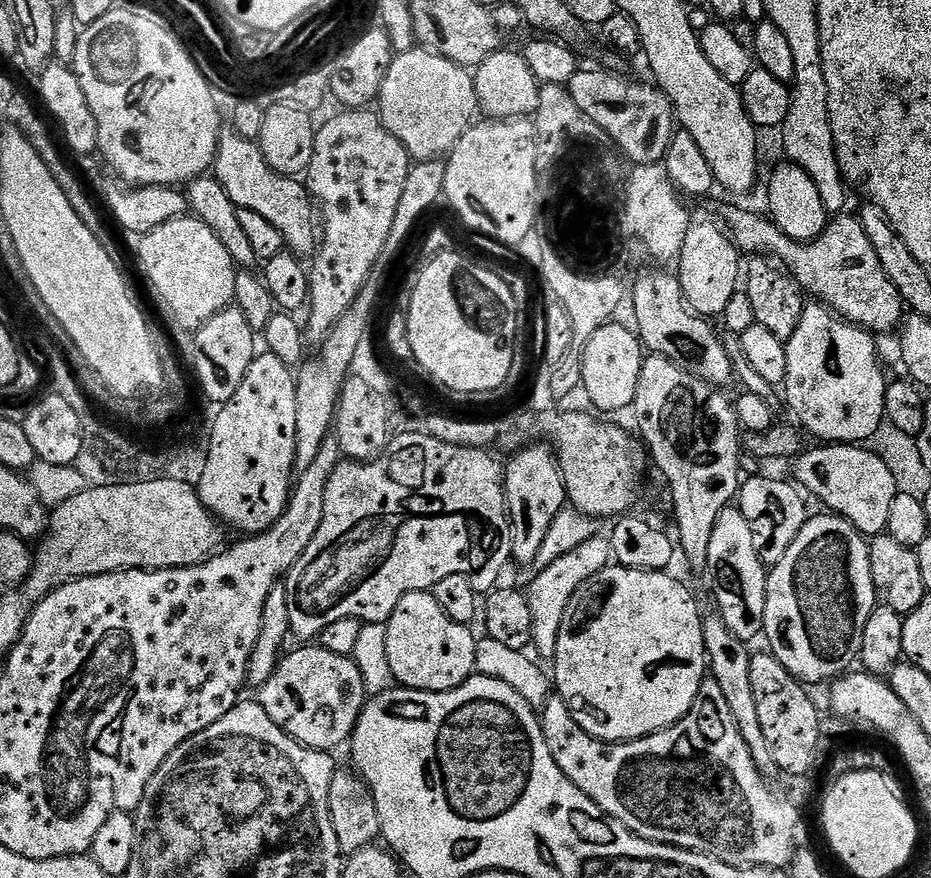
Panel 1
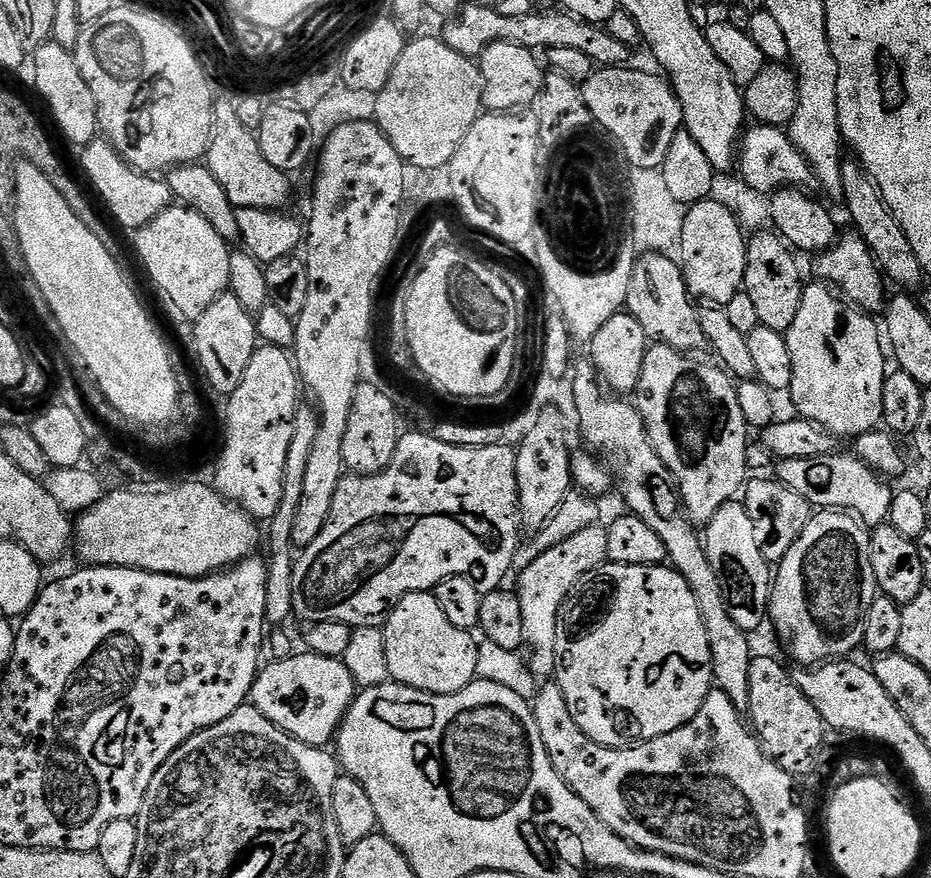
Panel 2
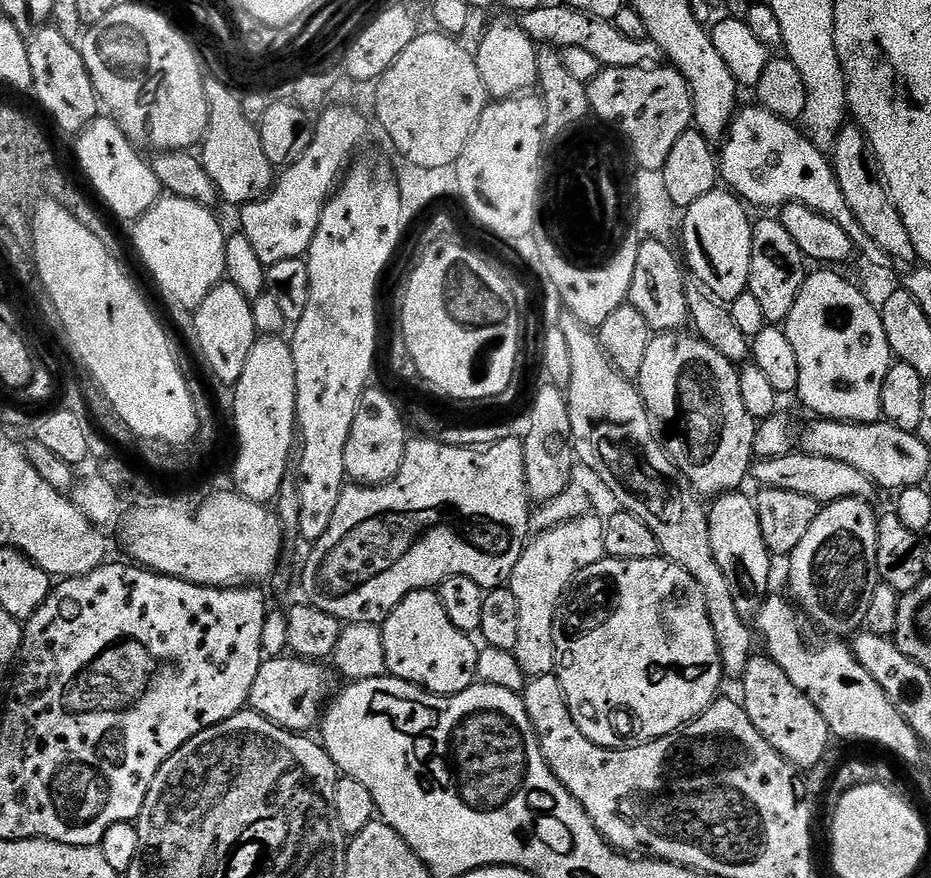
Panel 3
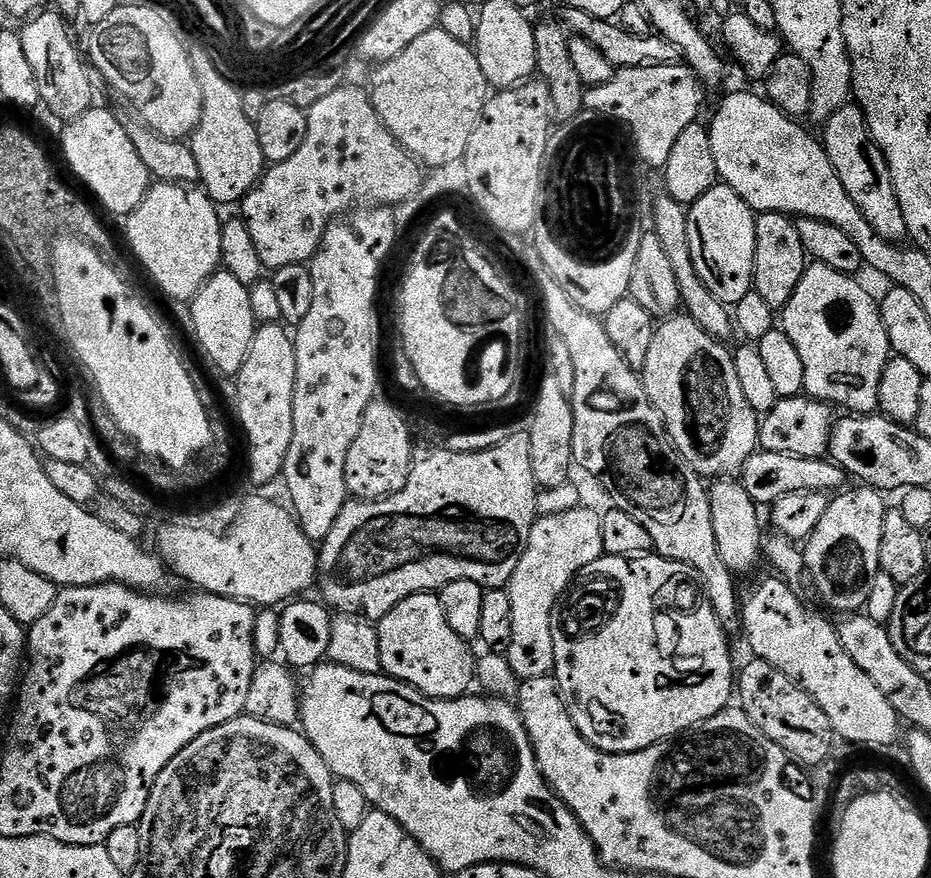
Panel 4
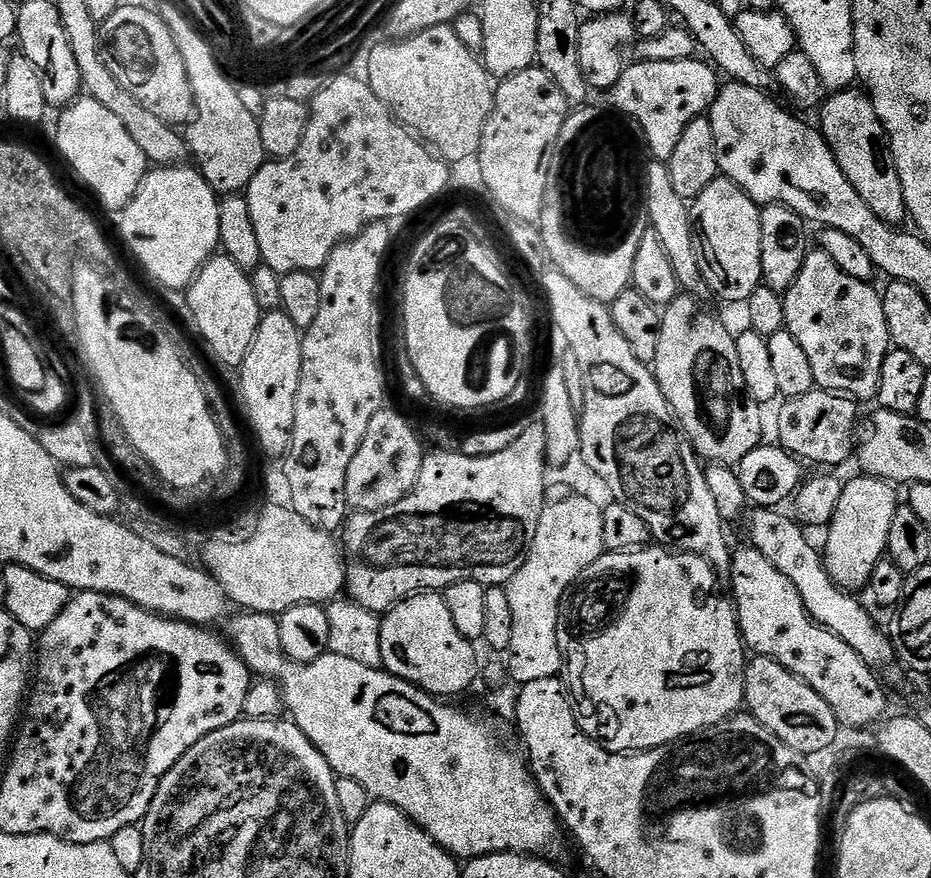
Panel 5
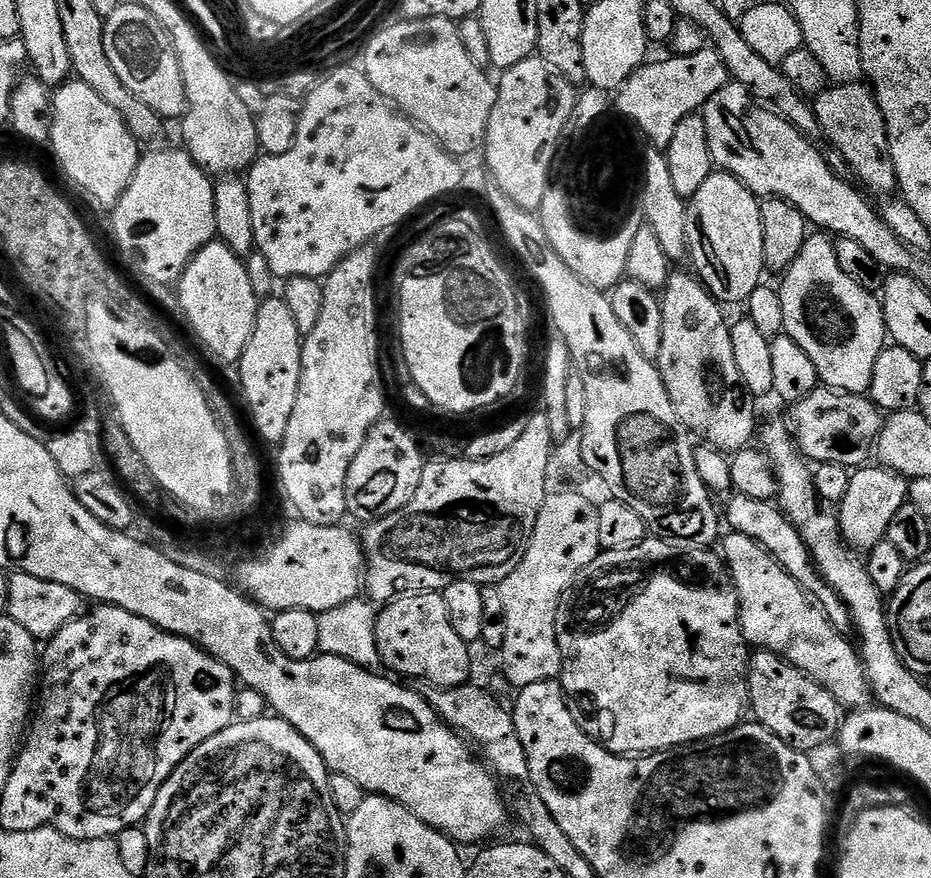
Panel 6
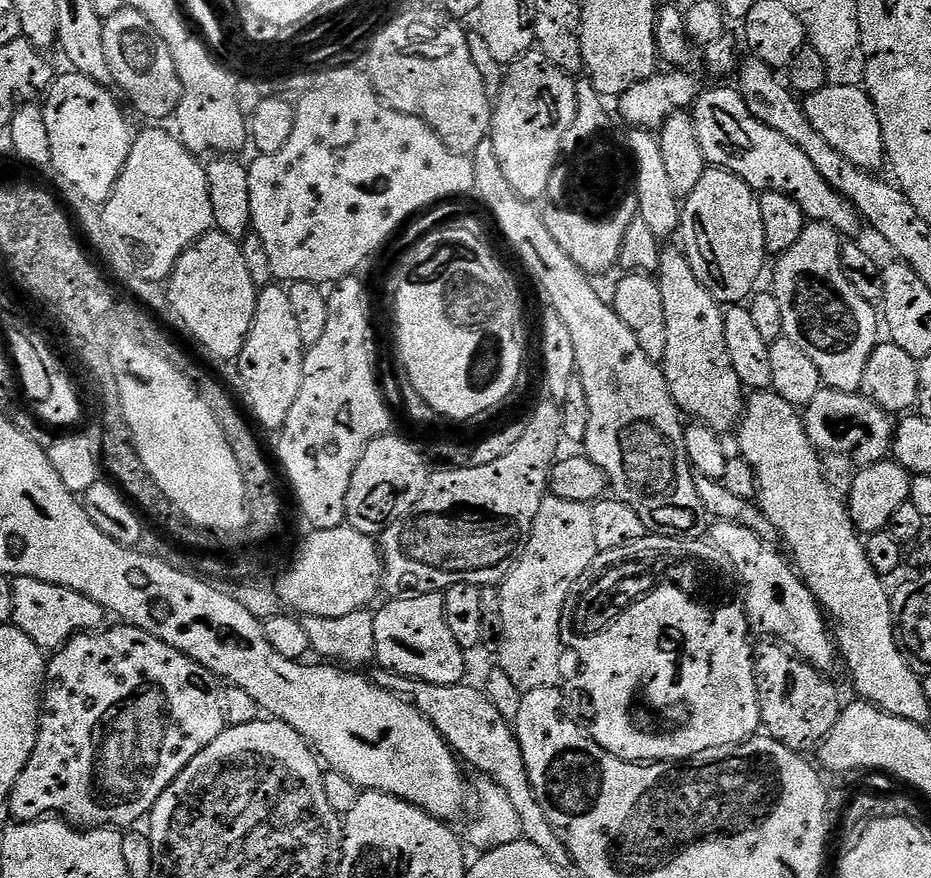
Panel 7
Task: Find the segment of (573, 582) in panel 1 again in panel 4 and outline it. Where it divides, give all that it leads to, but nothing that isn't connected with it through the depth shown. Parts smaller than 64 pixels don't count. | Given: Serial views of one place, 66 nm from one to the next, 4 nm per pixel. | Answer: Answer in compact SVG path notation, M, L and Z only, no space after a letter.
M587 506L574 510L559 512L550 516L540 516L530 530L530 542L526 542L526 550L522 554L522 562L518 562L518 570L510 577L506 591L510 594L510 615L514 617L514 638L506 653L510 662L510 670L520 681L530 678L551 676L556 670L554 658L554 634L552 633L552 614L566 589L572 585L576 575L586 566L590 566L605 555L602 542L602 516L598 511L591 512Z

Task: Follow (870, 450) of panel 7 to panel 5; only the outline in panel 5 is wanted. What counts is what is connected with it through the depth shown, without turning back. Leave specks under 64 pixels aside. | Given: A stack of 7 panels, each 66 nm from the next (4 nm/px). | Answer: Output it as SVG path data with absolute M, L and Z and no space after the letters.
M813 390L802 394L798 398L793 400L784 400L781 403L780 413L776 416L776 436L778 439L779 447L783 448L785 452L789 452L790 455L796 457L801 462L807 462L809 460L812 464L844 464L847 460L851 461L854 456L854 445L858 440L858 432L856 436L856 408L858 408L857 401L853 400L850 396L842 396L839 392L825 392L823 390Z

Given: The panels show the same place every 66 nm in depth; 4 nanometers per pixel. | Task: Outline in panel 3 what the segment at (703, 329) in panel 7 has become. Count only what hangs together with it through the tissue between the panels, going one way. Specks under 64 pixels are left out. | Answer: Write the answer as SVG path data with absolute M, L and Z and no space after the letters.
M677 330L653 335L650 346L646 346L646 359L642 362L638 387L640 397L648 408L648 415L662 429L662 443L667 448L670 459L692 483L697 496L715 498L726 492L737 491L741 487L740 483L749 479L750 469L754 464L758 422L742 403L742 386L737 365L722 358L722 354L714 350L714 346L710 346L699 336L687 336L686 333L687 331Z

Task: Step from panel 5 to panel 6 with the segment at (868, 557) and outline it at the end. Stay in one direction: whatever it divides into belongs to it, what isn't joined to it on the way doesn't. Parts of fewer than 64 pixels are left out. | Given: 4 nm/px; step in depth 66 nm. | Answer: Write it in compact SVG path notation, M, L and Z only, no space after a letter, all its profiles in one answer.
M864 466L853 471L848 478L846 494L838 501L838 519L844 542L853 550L870 550L888 535L894 514L908 498L908 481L895 472L879 466Z

